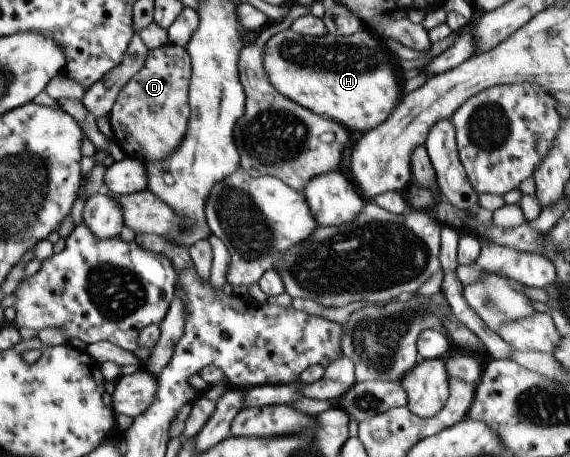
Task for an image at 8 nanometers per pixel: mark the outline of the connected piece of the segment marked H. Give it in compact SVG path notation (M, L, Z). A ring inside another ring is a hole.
M366 25L350 36L336 36L330 33L324 36L302 36L290 28L286 29L268 41L263 61L270 83L281 95L313 113L348 127L350 131L366 133L382 126L405 97L398 58L388 51L384 39Z

